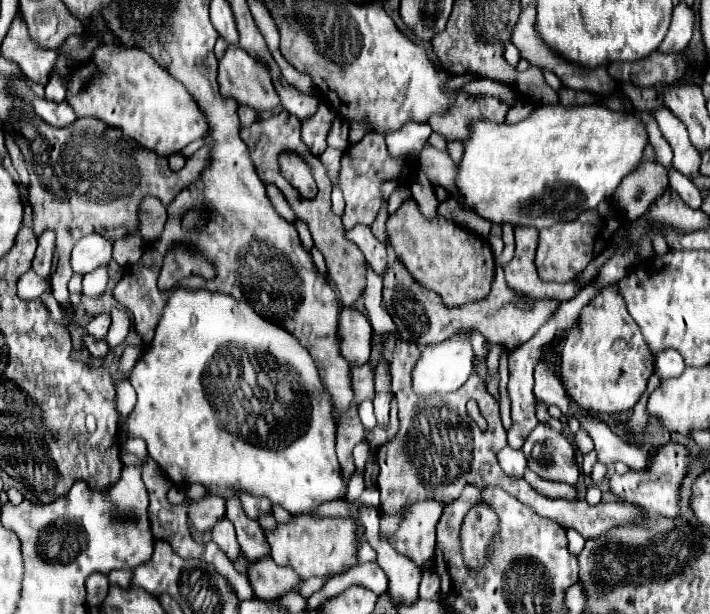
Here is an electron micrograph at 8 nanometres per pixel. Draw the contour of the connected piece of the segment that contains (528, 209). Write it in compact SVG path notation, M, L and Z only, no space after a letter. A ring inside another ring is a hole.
M540 104L518 124L496 124L490 120L472 122L470 136L462 144L464 154L456 164L456 194L460 208L498 226L512 224L514 228L534 226L542 230L560 220L576 220L580 212L594 210L602 200L610 200L622 178L640 166L648 136L636 116L612 112L600 104L572 108L564 108L562 104Z

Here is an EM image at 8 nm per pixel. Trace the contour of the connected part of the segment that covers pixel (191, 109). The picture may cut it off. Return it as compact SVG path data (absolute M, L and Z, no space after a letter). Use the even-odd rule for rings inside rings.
M101 44L97 47L96 57L70 70L64 76L64 82L66 102L80 118L98 118L160 156L170 156L194 140L208 138L208 122L204 122L204 114L196 100L138 48Z

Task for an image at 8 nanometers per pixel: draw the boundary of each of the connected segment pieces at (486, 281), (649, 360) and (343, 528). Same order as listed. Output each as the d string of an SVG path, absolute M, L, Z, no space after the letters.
M446 218L412 220L412 224L388 222L386 232L388 244L394 248L398 260L408 268L412 278L424 288L436 292L446 306L460 306L488 296L496 264L486 238L458 228Z
M616 284L604 286L580 312L578 324L566 334L564 348L560 352L560 376L565 383L565 388L577 403L586 411L595 414L622 414L636 406L640 396L646 390L648 378L654 374L654 354L650 352L640 326L634 322L634 318L628 314L628 308L624 304L624 298L618 292Z
M314 512L292 514L286 524L276 524L274 530L264 530L270 556L278 566L290 566L300 580L310 576L334 576L344 570L350 570L358 564L358 526L348 518L318 516Z

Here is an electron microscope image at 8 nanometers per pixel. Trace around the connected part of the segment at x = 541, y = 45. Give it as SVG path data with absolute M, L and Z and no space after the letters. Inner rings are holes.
M530 2L528 8L522 10L520 14L520 20L512 30L510 42L518 48L520 58L528 60L532 66L544 68L548 58L548 54L544 52L554 52L554 50L538 36L534 24L536 24L536 8L534 8L534 2Z

